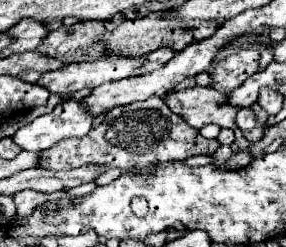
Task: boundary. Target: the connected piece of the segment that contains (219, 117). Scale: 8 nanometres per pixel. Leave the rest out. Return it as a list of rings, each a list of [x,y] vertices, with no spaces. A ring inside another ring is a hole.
[[[194,86],[182,92],[170,92],[164,96],[164,102],[174,114],[182,116],[196,130],[200,130],[206,124],[218,124],[220,128],[234,130],[234,143],[238,150],[247,149],[251,145],[235,124],[238,108],[226,104],[226,100],[218,104],[214,88]]]

